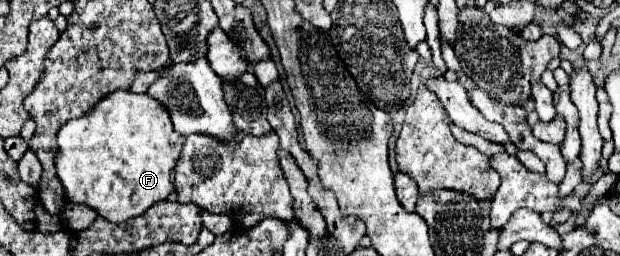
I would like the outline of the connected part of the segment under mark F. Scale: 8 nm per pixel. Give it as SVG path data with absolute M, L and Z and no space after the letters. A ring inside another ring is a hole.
M121 89L97 101L87 115L67 121L57 133L57 143L57 175L69 201L89 205L107 221L123 223L173 193L171 171L185 137L173 131L163 103L145 93Z

